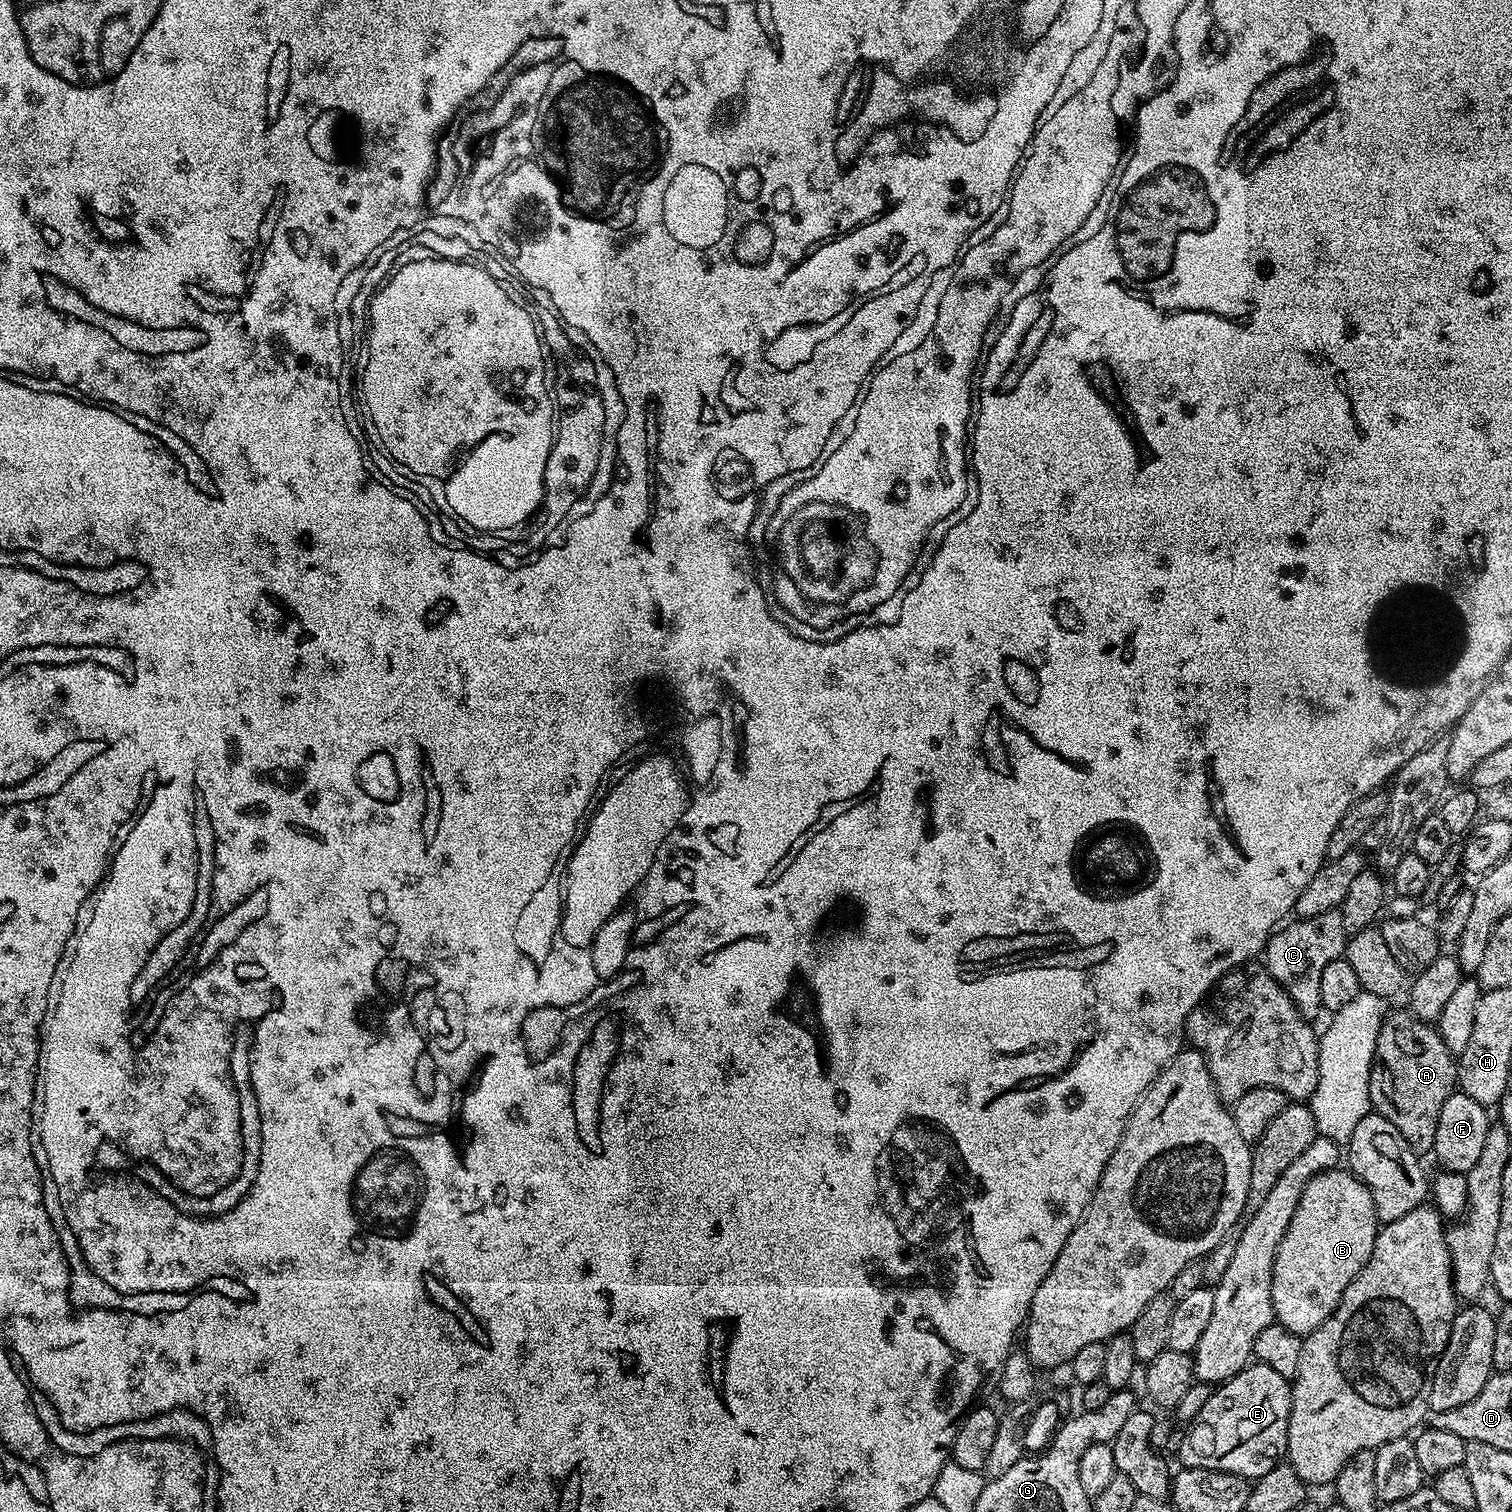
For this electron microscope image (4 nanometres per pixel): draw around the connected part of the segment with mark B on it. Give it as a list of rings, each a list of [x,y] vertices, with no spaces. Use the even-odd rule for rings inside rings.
[[[1337,1166],[1310,1178],[1274,1258],[1270,1298],[1275,1323],[1302,1338],[1318,1330],[1338,1306],[1346,1286],[1366,1266],[1377,1231],[1374,1198],[1351,1171]]]

